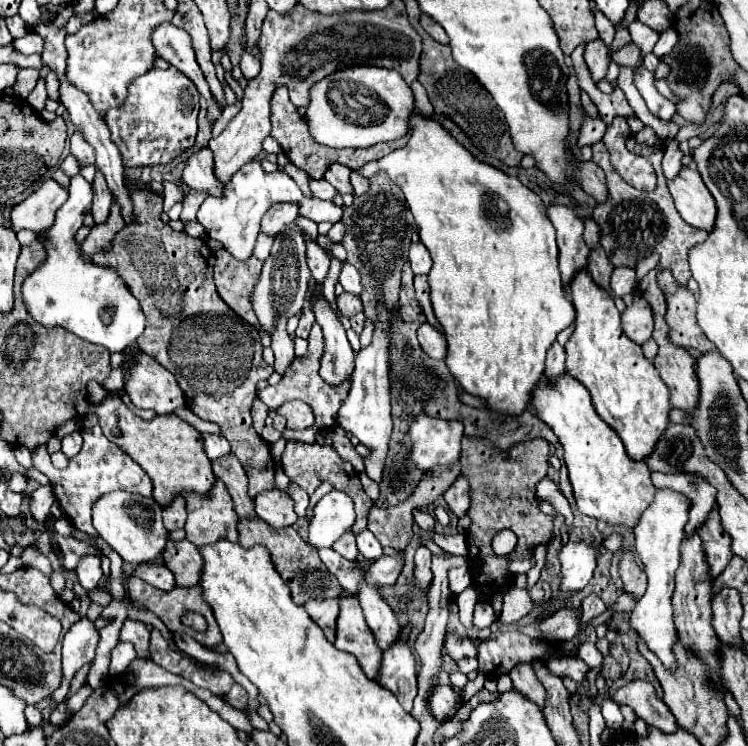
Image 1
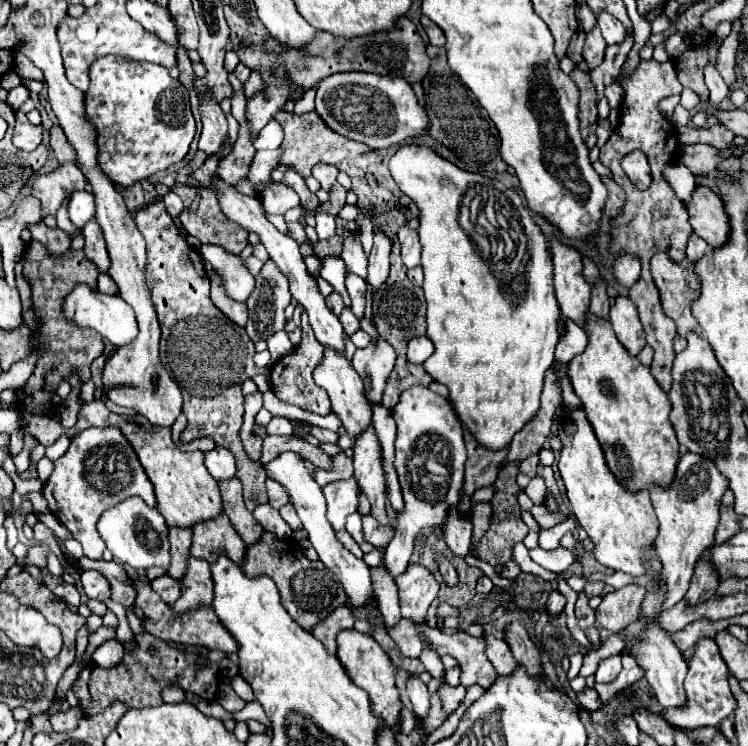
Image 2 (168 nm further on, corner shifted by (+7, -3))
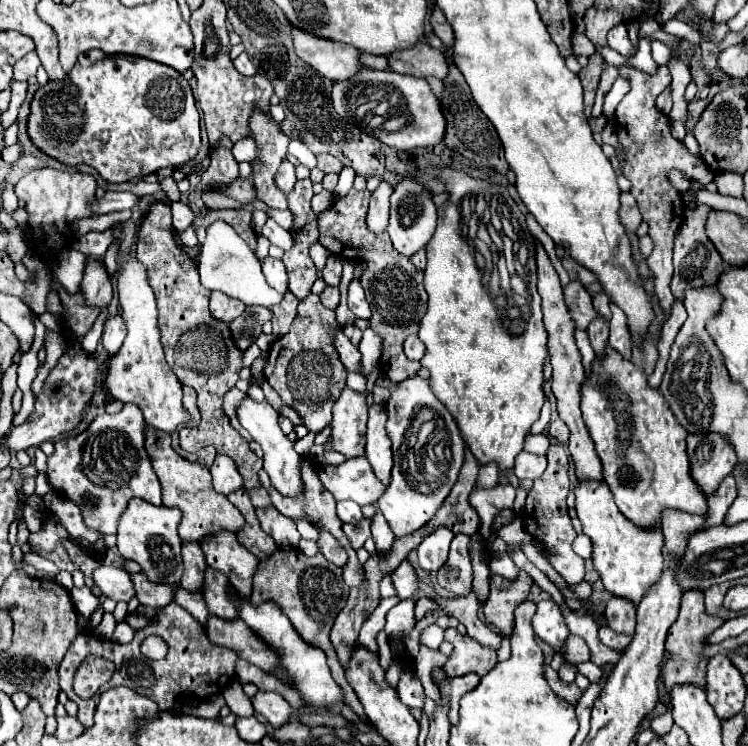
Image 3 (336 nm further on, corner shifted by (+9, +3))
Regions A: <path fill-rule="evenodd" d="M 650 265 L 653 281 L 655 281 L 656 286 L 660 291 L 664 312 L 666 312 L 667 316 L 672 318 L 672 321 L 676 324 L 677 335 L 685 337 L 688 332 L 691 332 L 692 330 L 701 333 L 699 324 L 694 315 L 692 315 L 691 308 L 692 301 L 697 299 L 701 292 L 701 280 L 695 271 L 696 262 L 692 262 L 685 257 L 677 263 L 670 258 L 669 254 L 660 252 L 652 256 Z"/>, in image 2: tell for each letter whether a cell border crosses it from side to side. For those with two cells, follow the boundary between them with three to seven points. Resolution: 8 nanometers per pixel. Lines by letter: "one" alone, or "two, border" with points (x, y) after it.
A: one

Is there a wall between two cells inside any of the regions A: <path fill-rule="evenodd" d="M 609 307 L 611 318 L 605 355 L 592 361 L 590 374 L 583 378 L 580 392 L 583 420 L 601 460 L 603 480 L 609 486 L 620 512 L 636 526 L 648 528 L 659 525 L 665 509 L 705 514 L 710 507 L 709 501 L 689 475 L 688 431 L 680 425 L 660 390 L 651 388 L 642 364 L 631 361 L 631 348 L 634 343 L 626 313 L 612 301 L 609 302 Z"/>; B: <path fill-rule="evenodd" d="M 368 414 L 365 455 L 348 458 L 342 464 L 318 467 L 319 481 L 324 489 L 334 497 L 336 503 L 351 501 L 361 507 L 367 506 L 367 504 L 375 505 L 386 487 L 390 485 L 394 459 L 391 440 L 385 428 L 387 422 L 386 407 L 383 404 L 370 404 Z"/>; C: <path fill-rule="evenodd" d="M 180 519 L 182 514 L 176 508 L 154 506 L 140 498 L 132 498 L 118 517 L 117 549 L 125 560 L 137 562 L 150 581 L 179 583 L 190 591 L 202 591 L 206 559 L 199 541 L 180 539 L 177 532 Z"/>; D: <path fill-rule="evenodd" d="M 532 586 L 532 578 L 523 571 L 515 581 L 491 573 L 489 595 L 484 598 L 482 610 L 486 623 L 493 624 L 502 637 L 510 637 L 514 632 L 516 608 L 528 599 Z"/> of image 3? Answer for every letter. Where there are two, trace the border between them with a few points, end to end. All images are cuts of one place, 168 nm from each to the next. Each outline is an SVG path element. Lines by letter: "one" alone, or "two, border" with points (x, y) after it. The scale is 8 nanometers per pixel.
A: two, border (608, 344), (624, 357), (630, 359)
B: two, border (365, 455), (373, 473), (385, 487)
C: two, border (183, 540), (180, 543), (182, 573), (178, 579), (179, 582)
D: one

